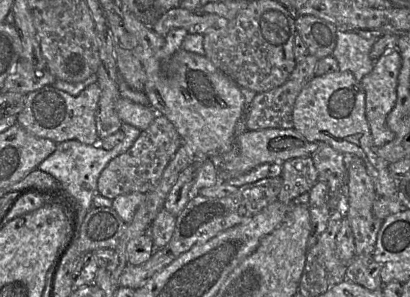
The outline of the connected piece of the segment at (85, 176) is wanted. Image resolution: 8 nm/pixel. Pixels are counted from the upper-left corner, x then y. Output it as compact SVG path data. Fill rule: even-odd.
M122 123L120 130L124 139L111 150L99 146L87 145L76 140L57 143L55 151L43 160L37 169L52 175L69 195L69 204L76 217L77 229L74 243L78 237L79 227L88 211L92 208L92 200L97 192L98 178L107 164L116 156L127 152L139 137L141 130L133 125Z

